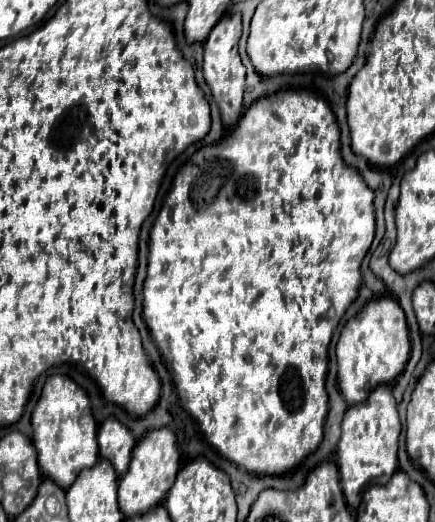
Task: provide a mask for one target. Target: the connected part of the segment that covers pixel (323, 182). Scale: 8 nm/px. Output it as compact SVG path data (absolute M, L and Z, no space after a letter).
M285 90L257 100L239 124L217 144L203 146L175 176L173 188L165 198L149 236L149 264L143 282L143 318L147 328L169 366L179 396L179 404L197 420L205 438L233 464L253 476L285 476L295 470L323 440L323 424L327 416L327 348L341 316L359 294L361 262L375 236L373 190L363 182L355 168L349 168L339 152L339 126L329 104L315 93Z

